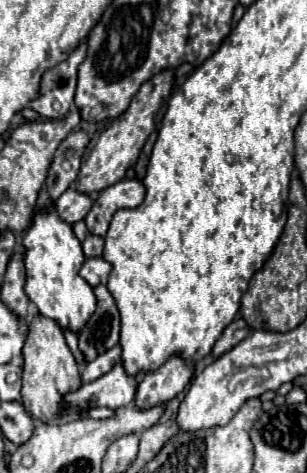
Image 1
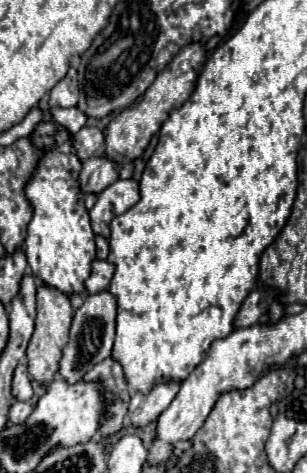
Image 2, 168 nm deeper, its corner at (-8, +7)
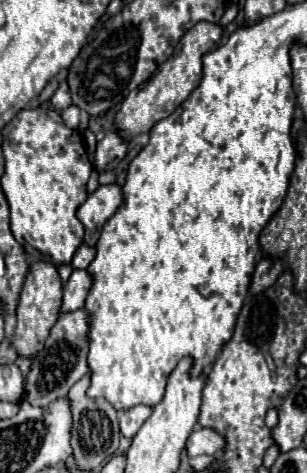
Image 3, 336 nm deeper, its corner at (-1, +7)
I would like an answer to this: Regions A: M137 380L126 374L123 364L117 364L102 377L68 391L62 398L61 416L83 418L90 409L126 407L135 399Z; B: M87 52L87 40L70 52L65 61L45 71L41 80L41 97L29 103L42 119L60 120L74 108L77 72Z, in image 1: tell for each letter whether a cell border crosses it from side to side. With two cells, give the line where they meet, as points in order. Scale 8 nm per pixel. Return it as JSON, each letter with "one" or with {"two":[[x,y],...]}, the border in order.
{"A":"one","B":"one"}

